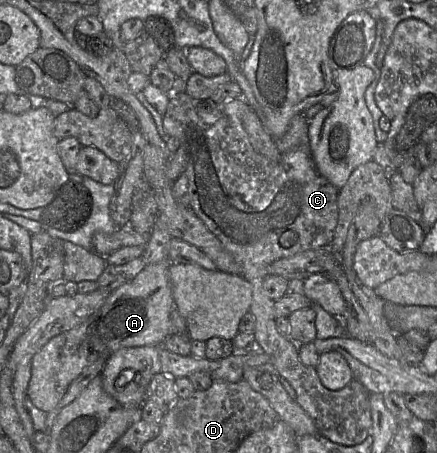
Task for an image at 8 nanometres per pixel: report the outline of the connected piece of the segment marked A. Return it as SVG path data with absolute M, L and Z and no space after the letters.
M168 259L163 260L158 263L148 264L142 269L142 271L137 274L131 281L124 283L123 285L119 286L118 288L112 290L108 297L106 298L103 305L96 310L92 315L90 315L83 323L76 326L75 328L63 332L53 338L51 338L31 359L31 377L29 380L28 388L27 388L27 396L32 401L32 403L41 411L46 413L50 412L54 409L57 404L60 402L61 398L64 396L67 388L71 384L73 380L75 380L82 371L92 364L97 359L105 359L111 353L117 351L118 349L125 348L125 347L142 347L142 346L149 346L149 345L162 345L164 339L169 334L172 334L172 321L171 321L171 314L174 309L176 309L175 302L172 296L172 287L169 279L168 274L168 267L170 262Z

